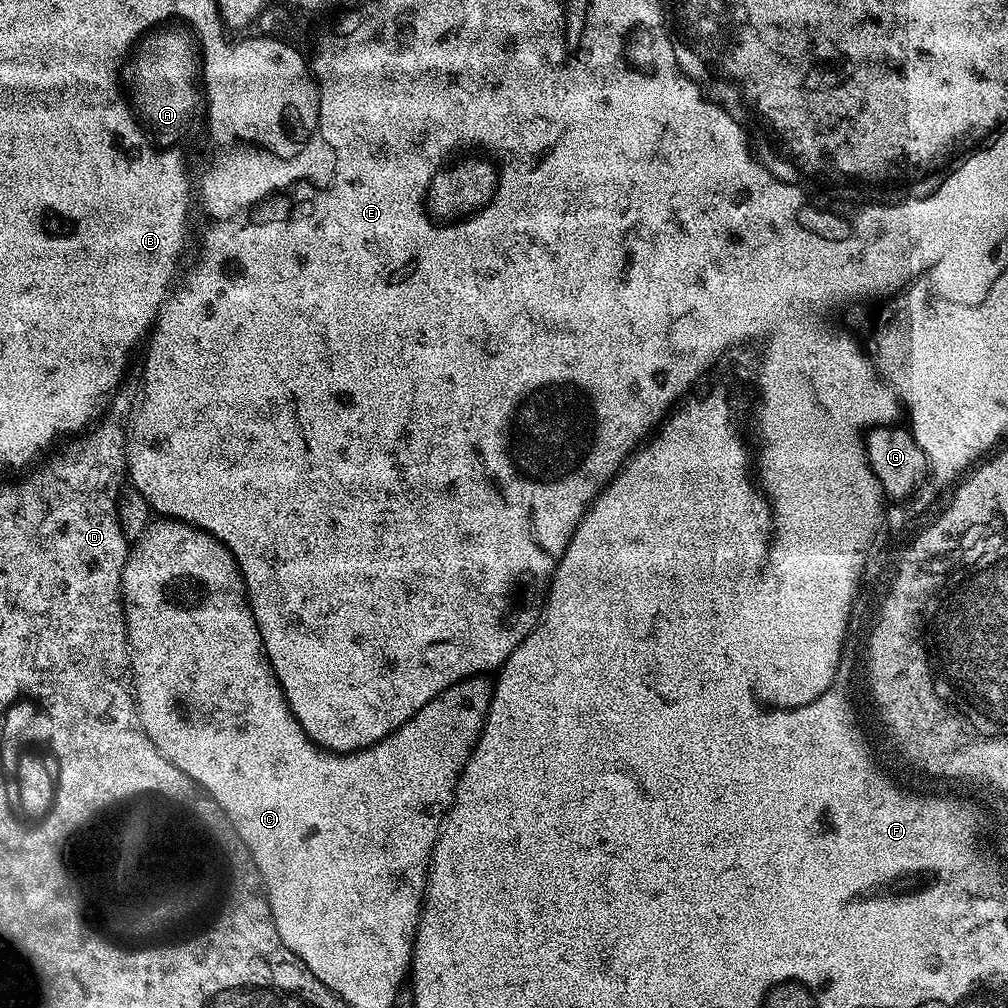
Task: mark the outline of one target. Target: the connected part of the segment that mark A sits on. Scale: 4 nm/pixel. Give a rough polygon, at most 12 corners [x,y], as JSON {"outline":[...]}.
{"outline":[[153,22],[118,88],[154,150],[196,166],[213,107],[202,30]]}

